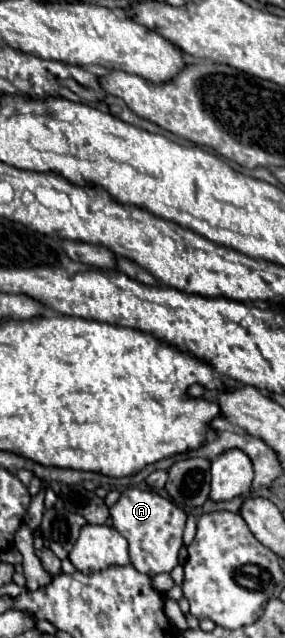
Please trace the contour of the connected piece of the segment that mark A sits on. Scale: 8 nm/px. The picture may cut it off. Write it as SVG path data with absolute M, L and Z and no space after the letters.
M126 488L120 494L120 500L110 508L110 516L114 528L128 540L130 564L138 572L150 578L162 572L172 572L172 568L178 564L178 550L182 546L182 532L186 524L186 512L182 508L154 490Z

